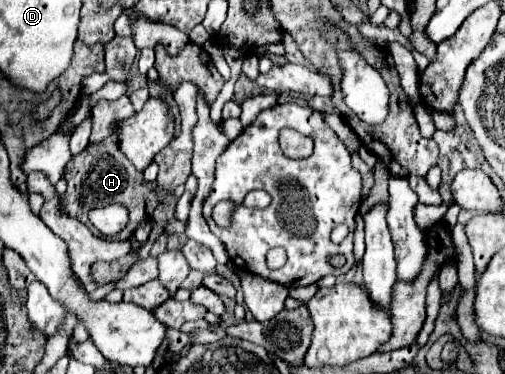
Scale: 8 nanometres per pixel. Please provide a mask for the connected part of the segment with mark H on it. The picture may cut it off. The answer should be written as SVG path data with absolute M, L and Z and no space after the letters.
M117 134L109 136L99 146L89 146L81 154L73 156L65 166L63 178L67 182L67 192L61 198L61 210L79 218L89 228L93 228L93 226L89 224L87 212L93 208L101 208L101 206L109 206L109 204L123 204L129 210L129 224L127 224L127 228L123 228L117 234L117 240L127 240L131 236L131 232L139 226L139 222L151 220L153 210L157 208L155 182L143 184L143 172L135 170L135 166L131 162L127 162L127 158L119 152Z

